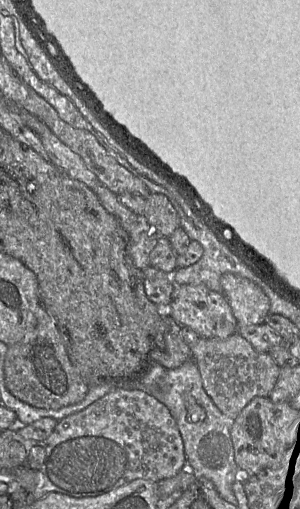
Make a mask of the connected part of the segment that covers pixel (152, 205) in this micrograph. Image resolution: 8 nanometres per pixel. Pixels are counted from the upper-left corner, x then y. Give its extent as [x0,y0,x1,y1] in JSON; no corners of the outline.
[144,193,180,237]

